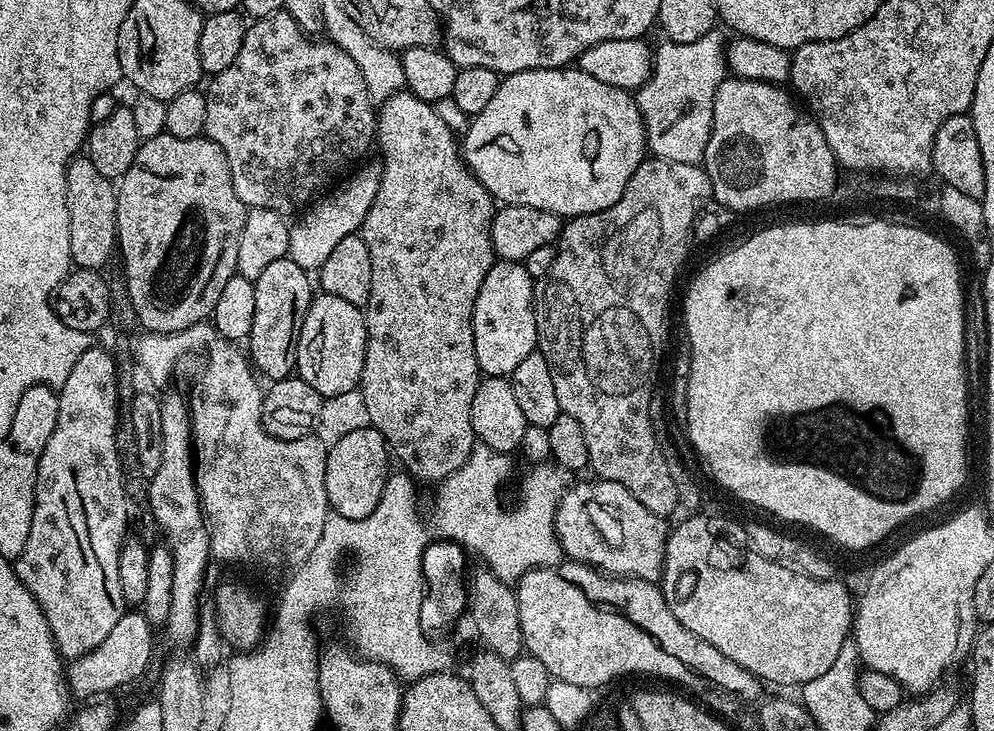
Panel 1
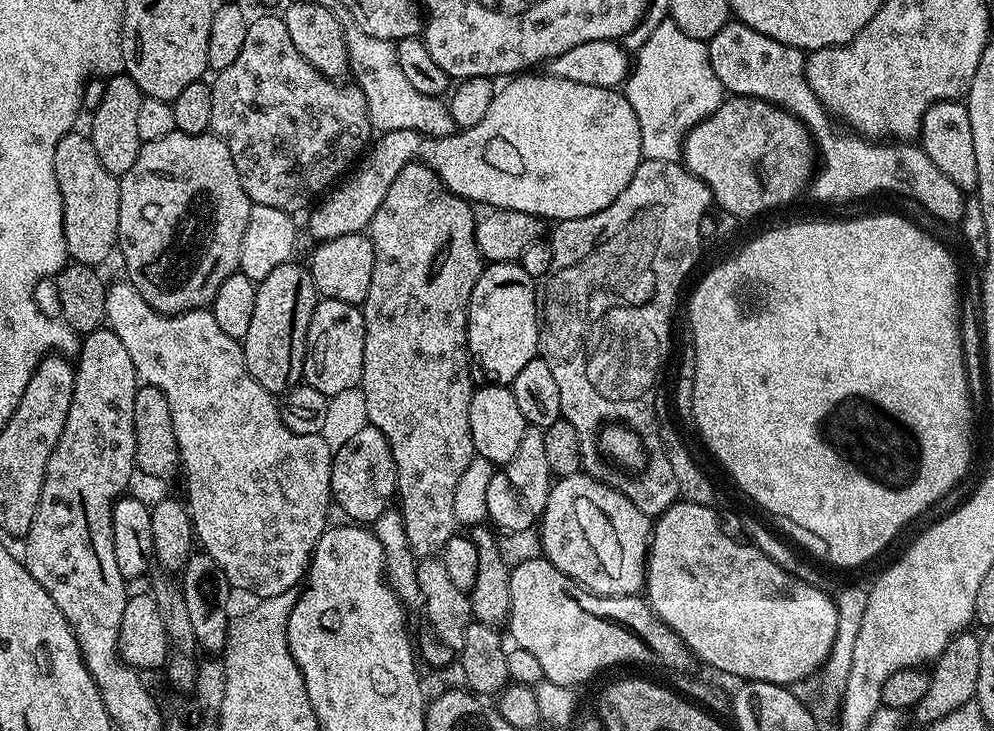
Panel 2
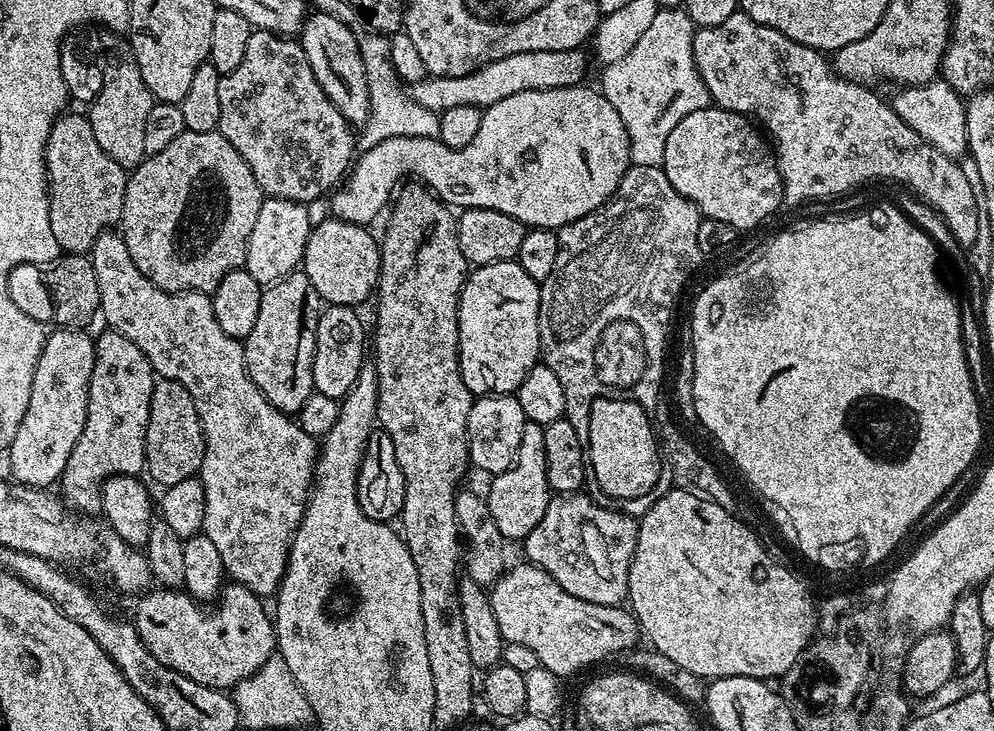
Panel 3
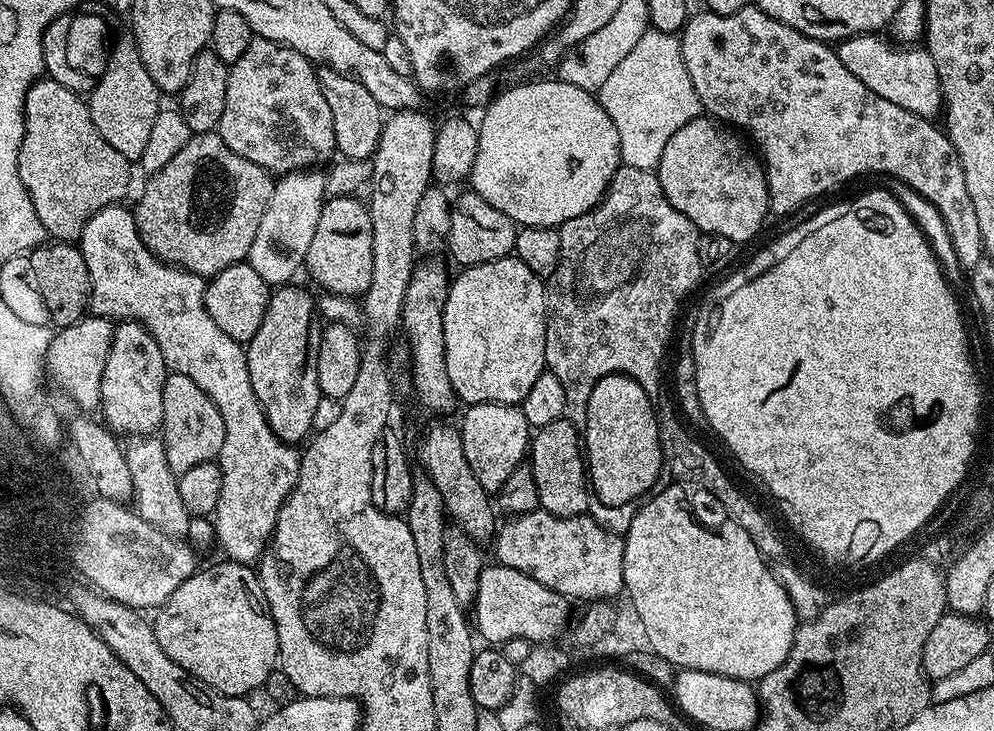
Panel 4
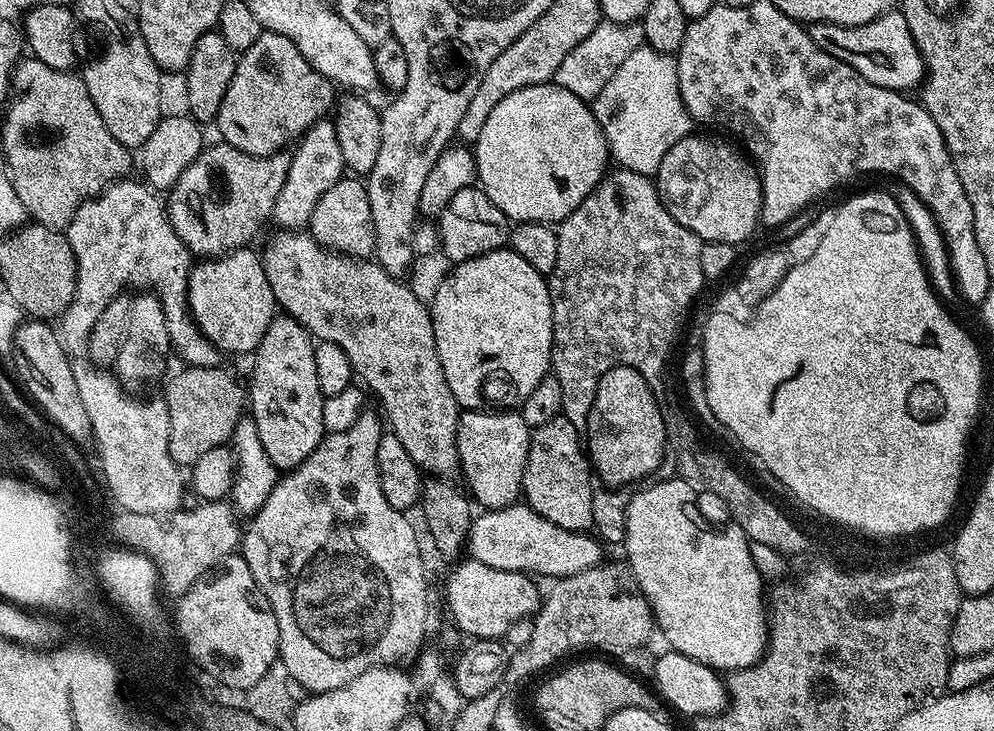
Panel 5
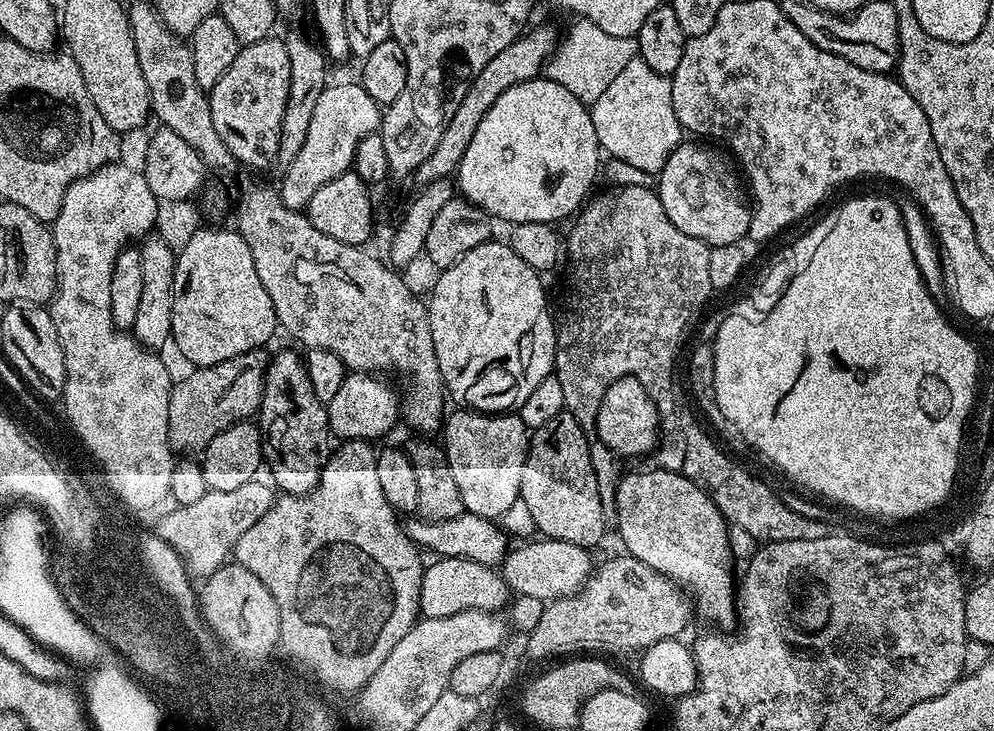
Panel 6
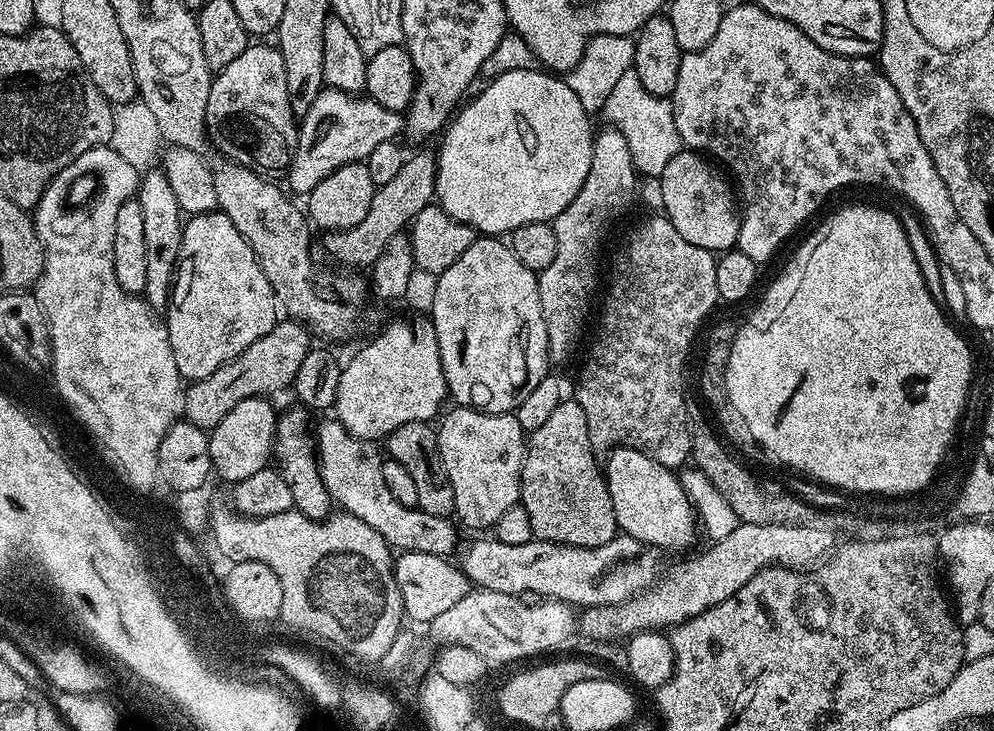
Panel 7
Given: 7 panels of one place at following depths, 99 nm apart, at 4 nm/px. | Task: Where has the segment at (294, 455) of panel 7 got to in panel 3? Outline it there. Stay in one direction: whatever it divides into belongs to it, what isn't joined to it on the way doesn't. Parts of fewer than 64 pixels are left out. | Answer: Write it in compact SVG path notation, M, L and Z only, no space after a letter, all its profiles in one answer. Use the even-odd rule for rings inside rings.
M303 270L291 272L261 291L254 330L242 343L249 378L280 412L299 413L314 391L314 346L322 301Z

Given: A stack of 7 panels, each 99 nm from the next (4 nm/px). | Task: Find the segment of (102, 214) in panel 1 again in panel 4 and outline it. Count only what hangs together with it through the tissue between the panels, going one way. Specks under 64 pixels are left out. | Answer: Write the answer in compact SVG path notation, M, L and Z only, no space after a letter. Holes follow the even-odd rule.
M41 78L33 84L28 92L24 106L24 137L18 154L20 177L34 202L34 212L38 214L38 222L42 222L45 233L56 242L79 241L82 230L98 210L109 208L112 204L120 204L132 184L133 165L102 134L98 134L98 126L94 126L94 118L90 118L88 101L74 90L66 90L66 86L58 86L58 82Z

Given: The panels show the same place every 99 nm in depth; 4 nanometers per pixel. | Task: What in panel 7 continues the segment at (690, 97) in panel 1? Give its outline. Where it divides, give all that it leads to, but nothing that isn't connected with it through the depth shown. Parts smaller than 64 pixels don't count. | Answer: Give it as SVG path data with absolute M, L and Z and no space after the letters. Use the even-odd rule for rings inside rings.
M628 71L615 83L614 90L602 109L607 123L622 134L626 140L626 146L630 148L630 158L634 162L637 173L641 177L652 176L658 178L662 170L666 170L666 162L674 158L682 150L678 126L674 126L674 110L671 99L650 94L646 86L638 78L634 71Z

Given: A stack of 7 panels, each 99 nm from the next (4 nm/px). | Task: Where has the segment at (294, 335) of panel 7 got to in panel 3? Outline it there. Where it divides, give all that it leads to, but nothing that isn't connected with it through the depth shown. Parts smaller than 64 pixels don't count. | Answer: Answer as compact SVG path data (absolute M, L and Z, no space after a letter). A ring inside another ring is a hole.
M157 379L150 394L150 418L144 439L144 466L147 475L152 475L151 483L165 489L174 482L186 482L186 478L199 473L203 457L204 435L194 399L178 382Z

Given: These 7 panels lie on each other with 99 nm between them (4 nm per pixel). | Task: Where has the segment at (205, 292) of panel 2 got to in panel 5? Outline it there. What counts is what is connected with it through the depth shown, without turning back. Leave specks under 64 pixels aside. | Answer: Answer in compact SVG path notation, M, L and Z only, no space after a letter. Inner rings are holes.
M209 143L204 151L198 154L198 158L190 162L186 170L182 170L178 182L167 193L168 200L166 196L168 220L193 257L215 258L251 245L256 231L272 220L274 202L278 202L278 194L282 191L282 182L286 182L291 161L291 155L284 150L273 156L246 156L229 144Z

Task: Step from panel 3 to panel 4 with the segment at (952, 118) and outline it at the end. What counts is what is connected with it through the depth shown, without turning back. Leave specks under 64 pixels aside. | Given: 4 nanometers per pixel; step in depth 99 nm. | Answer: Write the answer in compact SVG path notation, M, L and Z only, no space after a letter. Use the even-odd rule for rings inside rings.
M861 34L839 41L836 53L842 66L846 66L858 82L866 82L878 98L886 98L886 102L894 102L894 106L902 106L902 110L910 110L910 114L918 114L927 120L939 117L944 107L944 95L938 66L934 66L934 58L930 58L927 47L903 48L895 43L887 44L882 37L880 34Z

